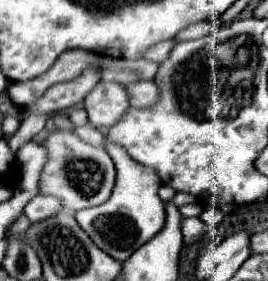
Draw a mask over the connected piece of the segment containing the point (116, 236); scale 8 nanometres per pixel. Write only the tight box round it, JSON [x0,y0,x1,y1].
[74,141,164,261]

